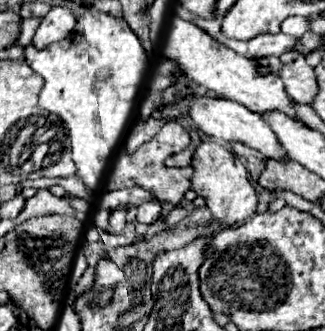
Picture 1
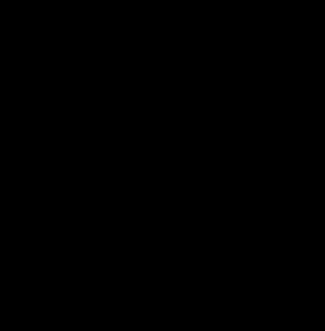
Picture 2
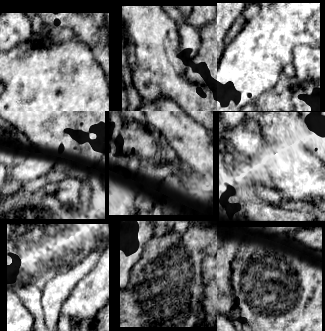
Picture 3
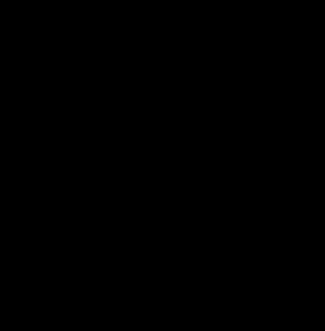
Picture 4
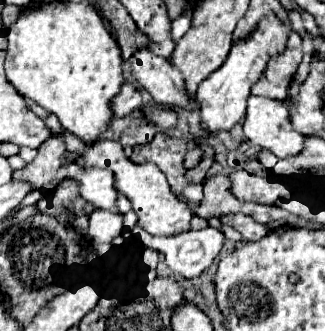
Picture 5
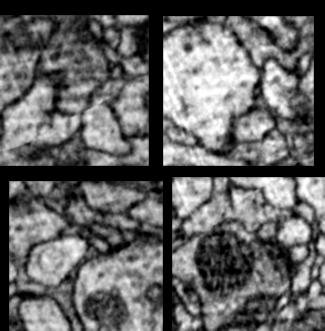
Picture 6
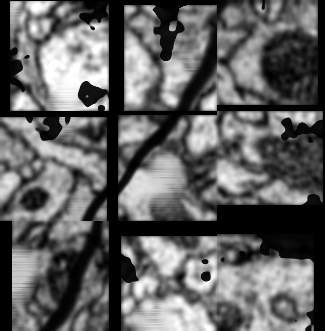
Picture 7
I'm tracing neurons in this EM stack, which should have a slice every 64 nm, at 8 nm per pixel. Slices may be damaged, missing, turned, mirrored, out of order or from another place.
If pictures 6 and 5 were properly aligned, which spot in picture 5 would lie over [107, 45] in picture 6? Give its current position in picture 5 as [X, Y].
[299, 24]

